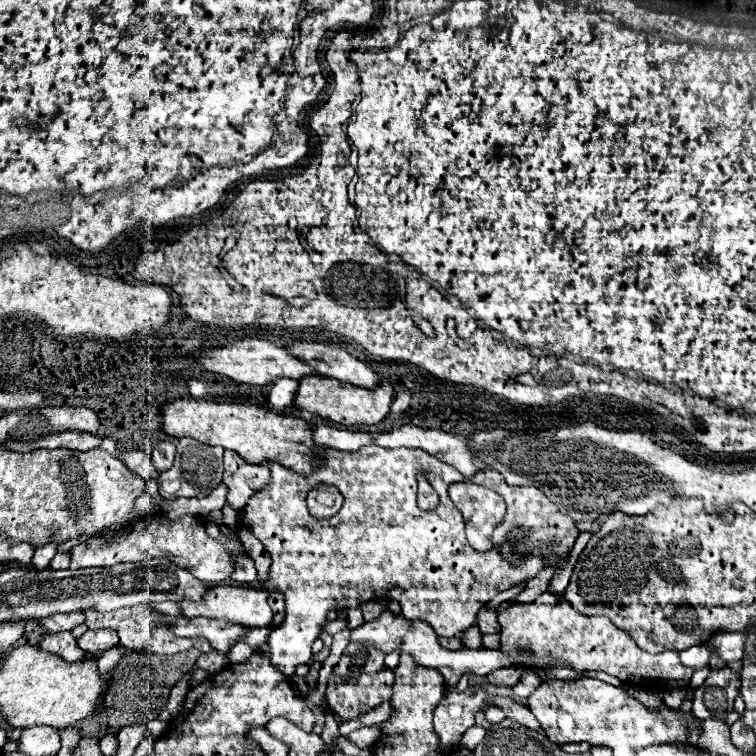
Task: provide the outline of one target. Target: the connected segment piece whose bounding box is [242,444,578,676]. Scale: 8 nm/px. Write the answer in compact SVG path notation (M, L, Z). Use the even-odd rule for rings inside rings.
M374 444L364 446L356 452L328 450L324 458L326 458L326 464L308 478L298 476L296 472L290 472L288 468L282 468L280 464L268 464L272 472L270 484L262 492L258 492L254 500L250 500L250 504L246 506L246 516L244 516L244 526L242 526L242 528L248 528L264 544L266 552L272 558L268 580L264 586L260 586L260 590L280 592L286 598L286 618L268 636L272 664L286 676L292 676L296 666L310 664L312 642L320 636L328 610L348 610L352 606L364 604L366 600L390 598L400 604L402 615L406 620L422 620L430 624L440 638L452 638L464 632L466 628L470 628L472 622L476 620L478 610L486 602L490 602L496 594L506 592L512 586L518 586L534 578L546 566L554 566L556 572L564 568L574 548L574 542L578 538L578 524L570 516L562 514L542 494L540 488L510 486L504 482L500 472L482 470L476 476L476 484L502 494L508 506L508 514L496 530L494 546L486 552L476 552L466 542L462 512L456 508L456 504L448 496L448 486L466 478L458 470L454 470L450 464L438 460L436 456L424 450L412 450L412 448L388 450ZM420 468L426 468L428 480L439 495L439 505L434 512L422 512L420 508L416 508L416 472ZM322 482L336 486L340 494L344 496L344 504L340 512L328 520L312 518L306 508L308 490L312 490L316 484L322 484ZM522 528L528 536L526 536L524 548L520 546L518 550L522 552L520 554L522 564L514 566L502 556L500 546L508 540L506 536L510 532L522 530Z

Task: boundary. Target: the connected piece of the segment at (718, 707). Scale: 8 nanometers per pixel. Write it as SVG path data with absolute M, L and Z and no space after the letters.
M730 668L712 670L706 682L694 690L694 706L692 714L700 720L716 718L726 720L732 712L734 698L740 692L740 676L734 674Z

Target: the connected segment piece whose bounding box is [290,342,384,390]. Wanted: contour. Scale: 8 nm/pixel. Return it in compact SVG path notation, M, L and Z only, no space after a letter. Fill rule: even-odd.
M294 342L290 346L290 352L306 360L320 374L338 378L342 382L350 382L366 390L374 390L384 382L368 364L356 360L338 346L316 344L316 342Z

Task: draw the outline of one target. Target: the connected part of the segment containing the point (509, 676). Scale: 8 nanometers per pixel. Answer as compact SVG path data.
M510 666L510 668L498 668L498 670L490 672L490 674L488 674L488 680L490 680L492 684L514 686L520 676L522 676L522 668L520 668L520 666Z

